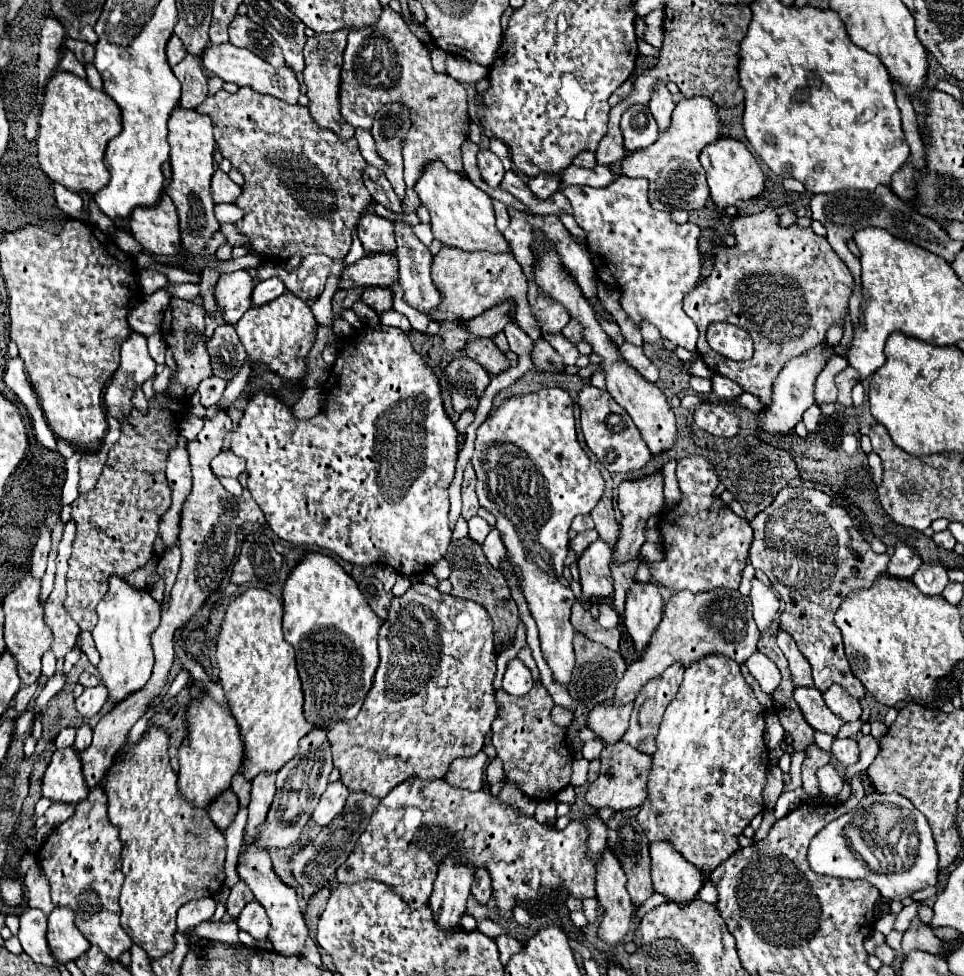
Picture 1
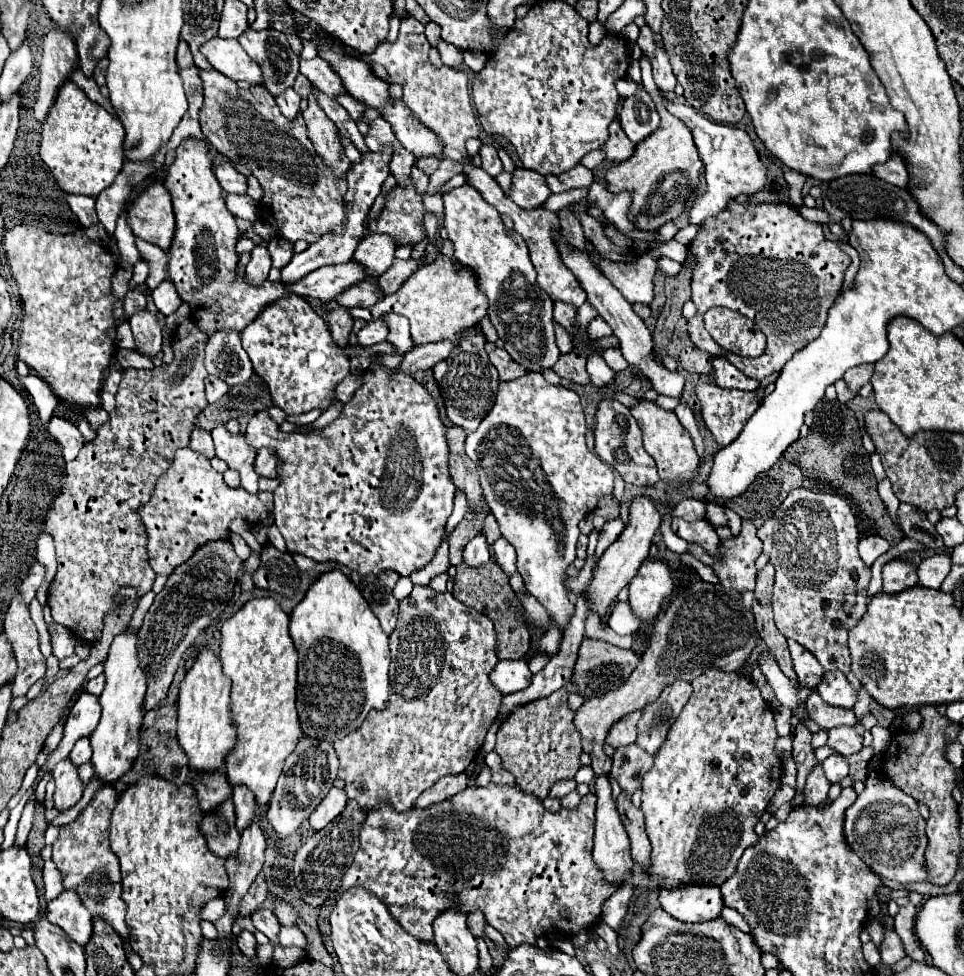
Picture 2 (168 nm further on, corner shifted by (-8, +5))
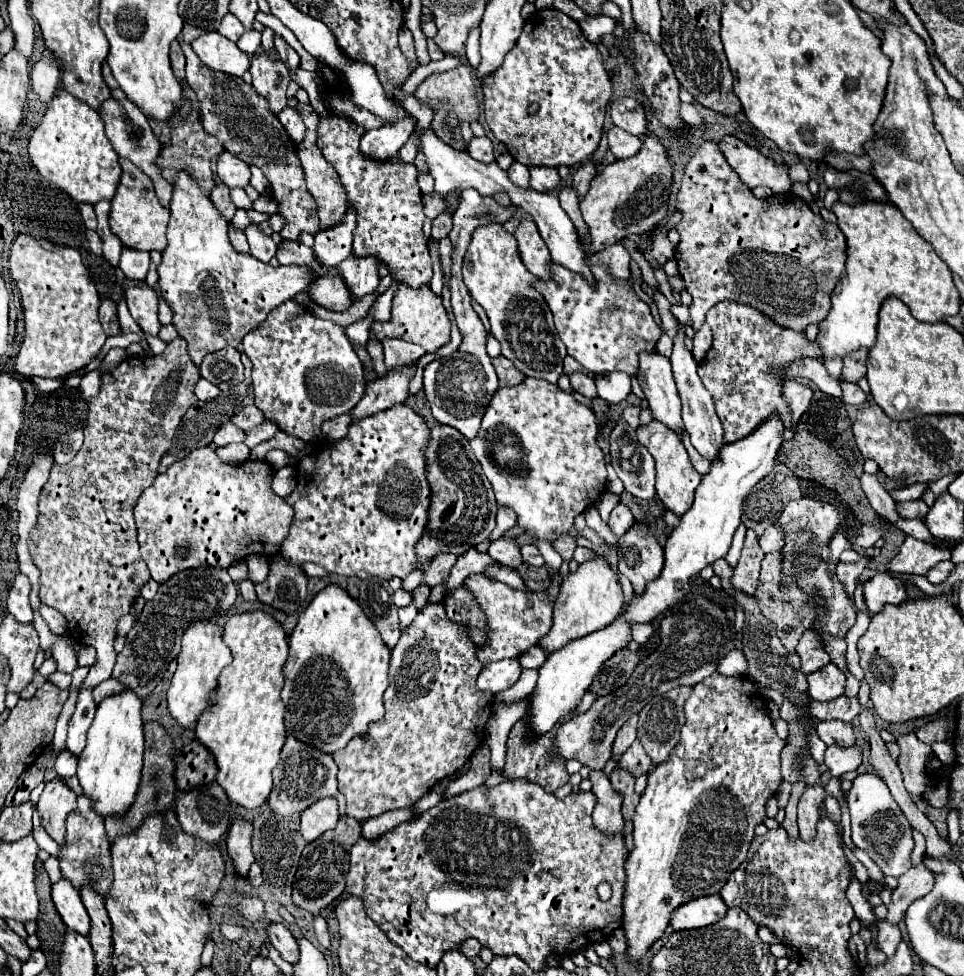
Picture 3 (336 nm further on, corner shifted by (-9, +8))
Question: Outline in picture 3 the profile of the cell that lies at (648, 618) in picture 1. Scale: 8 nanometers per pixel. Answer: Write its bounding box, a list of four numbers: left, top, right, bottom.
[617,522,663,594]

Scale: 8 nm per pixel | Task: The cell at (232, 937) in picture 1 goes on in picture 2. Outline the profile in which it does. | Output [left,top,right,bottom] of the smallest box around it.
[236,931,256,957]

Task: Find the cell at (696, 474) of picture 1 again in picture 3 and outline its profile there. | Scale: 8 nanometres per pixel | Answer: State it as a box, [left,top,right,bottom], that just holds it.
[731,530,763,594]

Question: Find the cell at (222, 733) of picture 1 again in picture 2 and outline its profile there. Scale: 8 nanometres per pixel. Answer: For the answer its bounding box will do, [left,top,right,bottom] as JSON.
[178,649,238,773]

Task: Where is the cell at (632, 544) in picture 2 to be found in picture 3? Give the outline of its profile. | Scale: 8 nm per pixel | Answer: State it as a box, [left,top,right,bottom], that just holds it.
[537,556,625,654]

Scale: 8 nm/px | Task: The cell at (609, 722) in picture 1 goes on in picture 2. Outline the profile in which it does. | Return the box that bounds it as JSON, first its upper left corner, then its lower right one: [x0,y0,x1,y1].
[606,711,640,747]

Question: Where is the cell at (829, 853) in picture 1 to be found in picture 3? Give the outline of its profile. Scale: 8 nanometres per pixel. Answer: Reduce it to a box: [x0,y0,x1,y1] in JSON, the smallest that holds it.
[847,772,911,876]

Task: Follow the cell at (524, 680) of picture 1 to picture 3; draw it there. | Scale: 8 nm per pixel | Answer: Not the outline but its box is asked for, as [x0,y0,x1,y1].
[477,658,521,694]

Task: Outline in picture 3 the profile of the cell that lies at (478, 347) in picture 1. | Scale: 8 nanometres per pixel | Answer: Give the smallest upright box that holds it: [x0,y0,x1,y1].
[493,356,525,388]

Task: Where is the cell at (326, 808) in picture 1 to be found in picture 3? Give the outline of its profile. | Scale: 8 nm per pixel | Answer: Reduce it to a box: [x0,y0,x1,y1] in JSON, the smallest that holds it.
[301,798,339,842]

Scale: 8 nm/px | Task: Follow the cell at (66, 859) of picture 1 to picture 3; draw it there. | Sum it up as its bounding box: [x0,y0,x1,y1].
[59,796,113,896]

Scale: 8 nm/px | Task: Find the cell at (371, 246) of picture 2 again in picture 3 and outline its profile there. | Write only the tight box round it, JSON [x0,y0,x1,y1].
[337,256,379,302]

